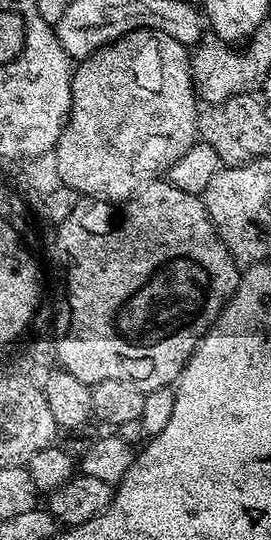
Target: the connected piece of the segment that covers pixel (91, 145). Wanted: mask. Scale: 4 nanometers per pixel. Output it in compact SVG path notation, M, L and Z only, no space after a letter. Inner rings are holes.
M133 29L94 50L92 56L77 66L71 73L73 105L69 109L69 120L53 150L55 159L59 159L59 179L73 183L73 189L89 189L89 199L93 198L93 191L117 193L115 171L129 169L127 165L136 171L137 165L147 165L145 161L149 161L149 170L157 175L167 171L183 151L197 144L199 97L193 83L191 53L175 38L155 29Z

